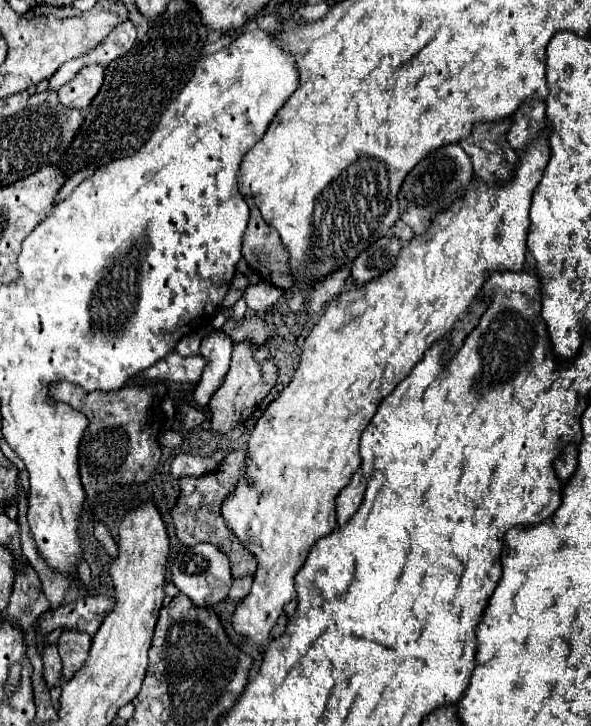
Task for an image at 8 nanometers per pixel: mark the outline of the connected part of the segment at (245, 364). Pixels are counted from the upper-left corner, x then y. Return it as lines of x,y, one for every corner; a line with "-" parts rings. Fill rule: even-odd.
243,340
239,344
233,346
233,358
231,358
231,368
223,378
223,384
217,388
217,392
213,394
211,402
209,402
209,410
211,410
211,428
217,432
229,432
233,428
237,428
241,424
241,420
245,420
247,416
253,414
253,410
257,408
257,404
271,392
271,388
277,384
277,376
279,376
279,368
277,368
277,360
275,356
265,358
263,362
257,362
255,356
255,346
249,340

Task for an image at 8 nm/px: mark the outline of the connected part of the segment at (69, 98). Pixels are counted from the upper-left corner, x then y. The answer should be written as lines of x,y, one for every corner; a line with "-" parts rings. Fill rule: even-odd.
97,64
81,68
75,74
75,78
71,78
67,84
59,88
59,102
67,108
85,110
103,86
103,78
105,70

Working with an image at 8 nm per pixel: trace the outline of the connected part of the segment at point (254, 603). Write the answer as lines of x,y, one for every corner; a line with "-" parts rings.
545,126
527,148
519,150
519,162
511,180
489,184
473,178
455,204
435,216
427,232
413,236
413,240
401,248
391,270
367,284
335,296
307,336
301,352
301,364
291,384
283,388
283,392
257,418
247,450
247,480
239,482
239,488
223,504
223,516
229,528
235,530
235,536
259,560
253,588
233,614
235,632
247,638
247,644
243,646
247,654
251,654
251,646
261,646
271,638
271,628
281,616
283,606
295,598
293,578
297,570
305,564
313,544
337,528
335,498
361,466
359,438
375,416
379,402
389,396
395,386
409,376
411,368
423,358
423,354
437,340
449,336
451,330
453,348
457,350
463,344
463,338
471,332
471,328
475,328
487,310
481,290
489,274
495,270
523,272
531,206
529,200
549,162
549,134
551,128

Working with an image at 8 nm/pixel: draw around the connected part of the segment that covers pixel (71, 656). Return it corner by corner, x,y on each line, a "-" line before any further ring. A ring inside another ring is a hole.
65,630
61,634
57,646
59,646
61,660
63,660
61,682
67,682
75,676
75,672
87,660
89,648
91,648
91,636
85,632
77,632
77,630

